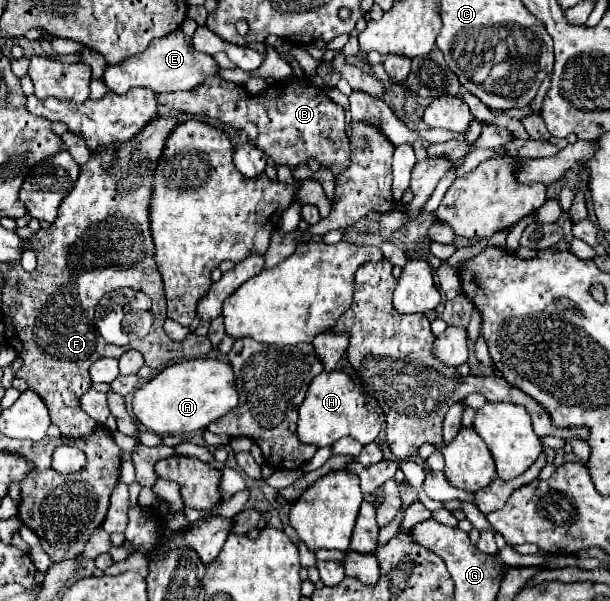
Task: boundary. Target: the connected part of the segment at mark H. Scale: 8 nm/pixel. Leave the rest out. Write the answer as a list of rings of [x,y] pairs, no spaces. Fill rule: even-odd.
[[[339,370],[321,372],[309,384],[307,396],[299,408],[299,422],[297,422],[297,436],[303,444],[313,444],[317,448],[331,446],[343,436],[351,436],[361,444],[371,444],[381,430],[381,422],[377,412],[365,402],[359,388],[353,380]]]

